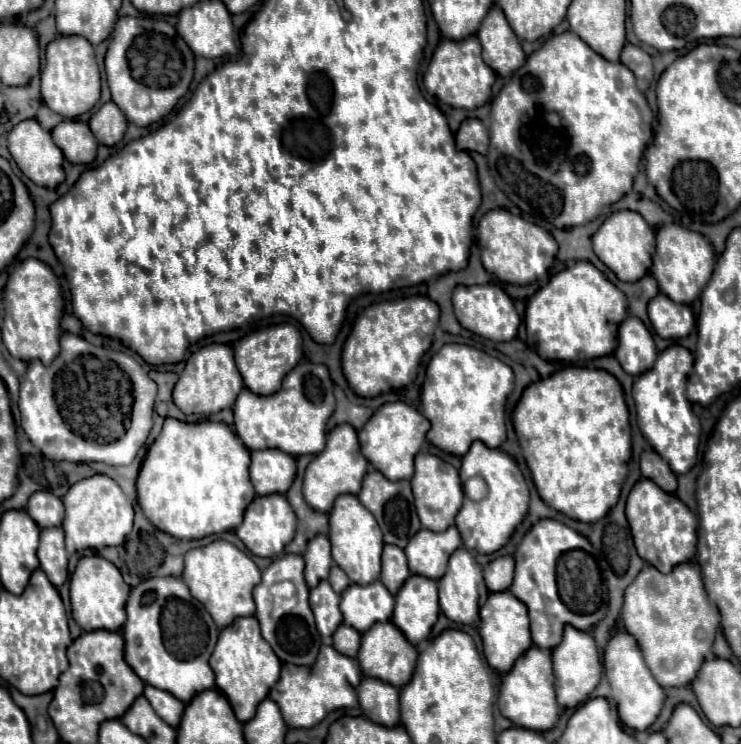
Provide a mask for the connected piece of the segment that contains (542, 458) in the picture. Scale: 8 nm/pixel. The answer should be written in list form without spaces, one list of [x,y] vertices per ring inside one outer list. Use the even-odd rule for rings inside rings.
[[[567,367],[531,383],[513,411],[513,425],[535,487],[549,507],[595,523],[619,501],[631,459],[631,427],[621,383],[611,373]]]

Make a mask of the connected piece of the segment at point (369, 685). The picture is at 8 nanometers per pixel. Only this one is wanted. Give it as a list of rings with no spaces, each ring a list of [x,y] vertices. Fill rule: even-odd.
[[[363,677],[359,687],[359,705],[363,713],[377,725],[395,727],[399,725],[399,689],[381,683],[379,679]]]

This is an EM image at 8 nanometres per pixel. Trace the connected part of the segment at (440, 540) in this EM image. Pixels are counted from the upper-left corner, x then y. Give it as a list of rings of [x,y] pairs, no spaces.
[[[449,527],[441,533],[421,529],[405,547],[409,571],[413,575],[425,575],[433,581],[441,579],[441,575],[445,575],[449,555],[457,551],[459,545],[463,543],[457,527]]]

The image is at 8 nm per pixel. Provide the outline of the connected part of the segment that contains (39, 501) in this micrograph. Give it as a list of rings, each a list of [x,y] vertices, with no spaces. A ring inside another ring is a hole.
[[[37,491],[29,497],[27,513],[39,527],[59,527],[63,523],[63,501],[49,491]]]

